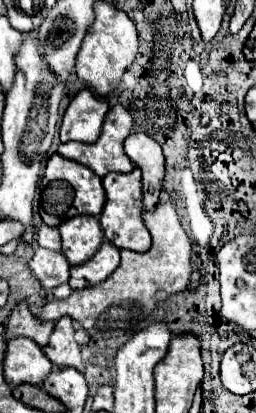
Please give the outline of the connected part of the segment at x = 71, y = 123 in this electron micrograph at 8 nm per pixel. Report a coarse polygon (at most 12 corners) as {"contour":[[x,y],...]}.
{"contour":[[87,88],[71,100],[61,142],[95,142],[109,104]]}

